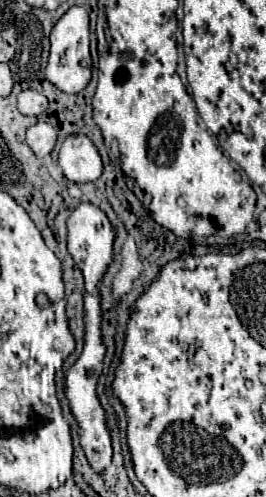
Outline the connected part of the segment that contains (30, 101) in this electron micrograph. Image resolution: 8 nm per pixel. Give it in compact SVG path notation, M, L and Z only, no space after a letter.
M26 89L18 95L18 111L22 111L24 115L42 115L48 109L48 99L34 89Z

